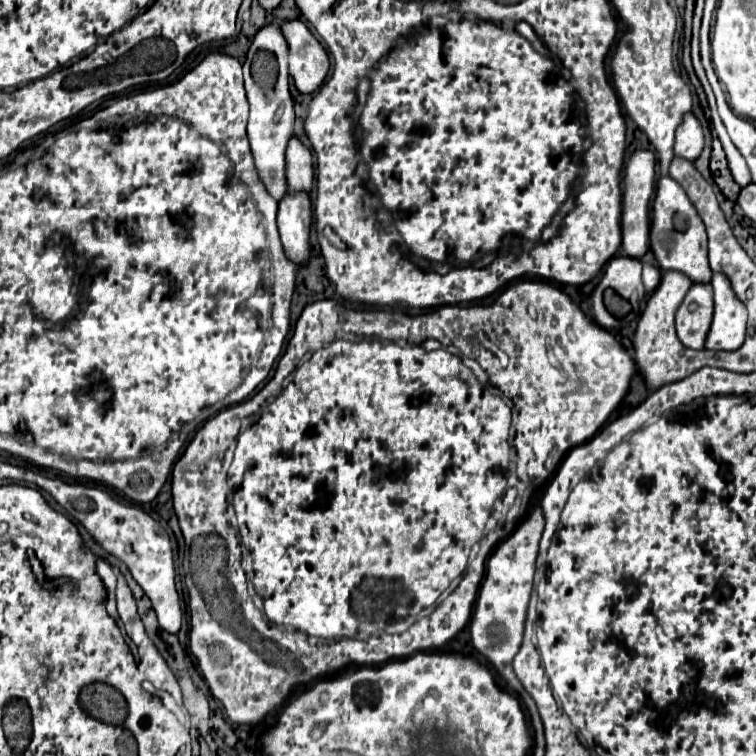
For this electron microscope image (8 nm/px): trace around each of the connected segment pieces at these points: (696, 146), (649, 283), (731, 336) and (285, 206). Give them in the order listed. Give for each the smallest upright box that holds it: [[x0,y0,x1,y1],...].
[[674,114,704,162],[642,264,662,292],[708,272,746,350],[278,192,312,264]]

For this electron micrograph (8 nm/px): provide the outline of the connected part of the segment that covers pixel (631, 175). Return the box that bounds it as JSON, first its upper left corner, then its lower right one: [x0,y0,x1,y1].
[622,150,656,258]

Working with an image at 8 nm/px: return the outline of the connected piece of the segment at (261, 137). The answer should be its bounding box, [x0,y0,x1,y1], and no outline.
[244,24,294,200]

